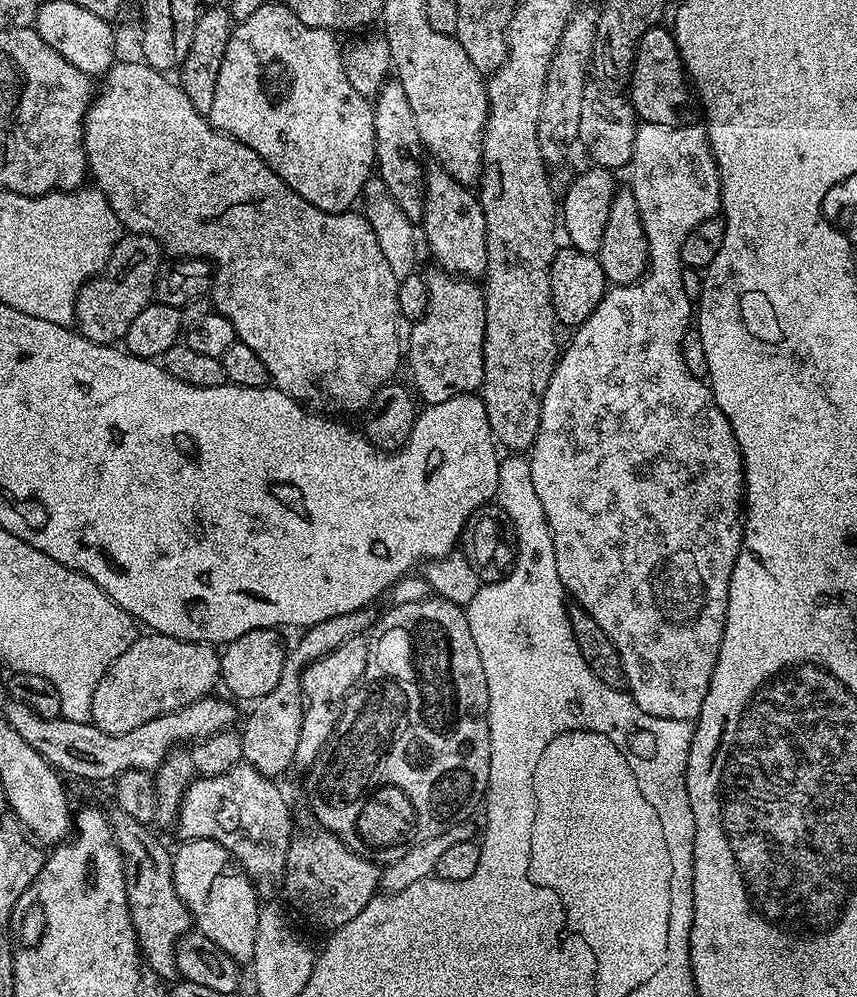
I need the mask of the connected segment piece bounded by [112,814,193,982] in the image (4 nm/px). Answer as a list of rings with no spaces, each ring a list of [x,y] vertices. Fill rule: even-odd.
[[[120,814],[115,817],[112,833],[124,859],[126,898],[134,926],[136,944],[143,963],[163,980],[175,981],[180,975],[176,965],[176,943],[193,927],[192,915],[186,910],[178,890],[174,890],[173,853],[160,840],[152,837],[153,829],[134,818]]]

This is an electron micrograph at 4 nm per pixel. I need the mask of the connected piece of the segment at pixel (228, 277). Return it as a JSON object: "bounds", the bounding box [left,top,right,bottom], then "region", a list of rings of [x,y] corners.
{"bounds":[84,60,402,414],"region":[[[124,60],[113,63],[103,77],[98,91],[92,97],[92,105],[84,117],[84,156],[86,168],[99,188],[110,202],[114,214],[118,214],[121,225],[129,233],[141,236],[153,236],[160,243],[165,253],[173,252],[176,258],[199,258],[209,261],[214,269],[210,299],[212,307],[226,317],[230,326],[234,326],[239,343],[250,346],[258,358],[262,358],[268,371],[268,379],[279,390],[295,400],[297,404],[317,414],[340,414],[336,412],[360,412],[367,409],[374,394],[384,384],[393,379],[396,371],[402,368],[402,332],[396,329],[396,320],[401,319],[398,310],[398,281],[394,270],[382,255],[382,246],[378,246],[378,237],[370,226],[367,216],[356,210],[347,212],[327,212],[318,210],[306,198],[302,198],[250,146],[238,142],[232,136],[219,132],[207,115],[194,110],[190,98],[180,89],[175,79],[169,78],[157,68],[136,60]]]}

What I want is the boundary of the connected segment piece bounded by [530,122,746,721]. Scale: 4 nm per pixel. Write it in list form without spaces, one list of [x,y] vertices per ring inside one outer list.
[[[685,122],[674,128],[641,123],[634,138],[631,172],[630,187],[634,202],[638,202],[638,214],[642,218],[646,234],[648,269],[632,284],[609,287],[602,302],[598,302],[594,314],[590,314],[590,318],[586,318],[586,322],[571,333],[572,341],[569,342],[568,349],[559,353],[556,369],[552,372],[550,382],[546,386],[546,394],[542,398],[540,429],[530,449],[534,494],[538,494],[542,510],[546,510],[546,522],[554,538],[558,578],[565,593],[571,599],[573,596],[576,599],[573,601],[584,608],[586,614],[590,614],[590,618],[594,618],[594,622],[598,622],[598,626],[606,630],[606,638],[614,642],[622,658],[624,677],[628,679],[627,691],[632,700],[639,708],[646,710],[646,714],[654,714],[654,718],[695,721],[702,710],[702,702],[706,698],[706,690],[710,686],[710,678],[714,674],[714,666],[718,662],[722,646],[724,615],[730,594],[730,574],[744,543],[742,509],[746,504],[744,463],[740,447],[734,438],[734,430],[730,430],[726,414],[718,410],[711,387],[704,380],[694,378],[694,374],[686,370],[686,362],[682,362],[682,338],[690,331],[694,320],[694,301],[686,298],[686,290],[682,290],[680,251],[682,242],[686,242],[686,234],[690,234],[694,226],[706,222],[706,218],[721,211],[720,171],[708,141],[707,131],[701,125],[699,128],[696,124]]]

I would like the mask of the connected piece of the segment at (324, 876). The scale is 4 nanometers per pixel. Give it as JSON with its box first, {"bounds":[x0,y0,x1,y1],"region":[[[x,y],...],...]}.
{"bounds":[282,826,381,930],"region":[[[319,826],[313,827],[313,832],[304,832],[293,835],[292,845],[286,858],[286,870],[284,871],[284,882],[282,885],[283,895],[288,895],[288,900],[309,920],[312,924],[317,924],[320,928],[335,930],[346,926],[350,918],[358,918],[362,910],[377,895],[380,888],[381,869],[373,861],[365,856],[360,856],[357,852],[352,852],[342,843],[332,832]]]}

